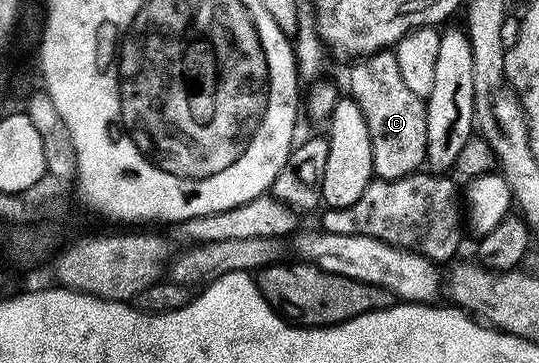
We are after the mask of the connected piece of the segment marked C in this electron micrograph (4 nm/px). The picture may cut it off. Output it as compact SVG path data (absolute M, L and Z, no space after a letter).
M387 49L357 60L350 68L349 98L360 105L372 141L372 165L379 180L408 177L426 161L428 117L424 99L408 89L400 75L393 50Z

